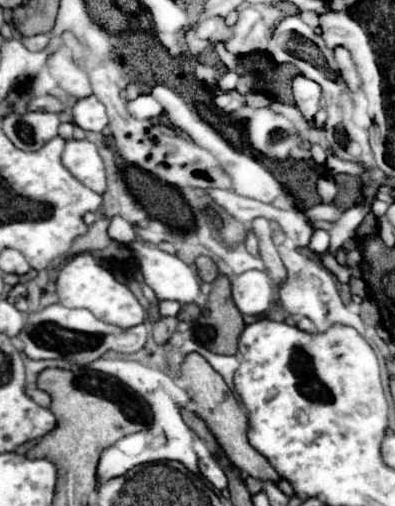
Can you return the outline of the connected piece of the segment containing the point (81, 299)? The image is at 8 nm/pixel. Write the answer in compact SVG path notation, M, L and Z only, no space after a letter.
M84 252L76 254L62 266L58 280L56 280L56 294L58 302L68 308L86 308L102 322L120 326L120 328L132 328L136 324L144 322L144 310L138 302L138 298L130 292L130 288L122 282L118 282L110 270L98 264L98 260Z

